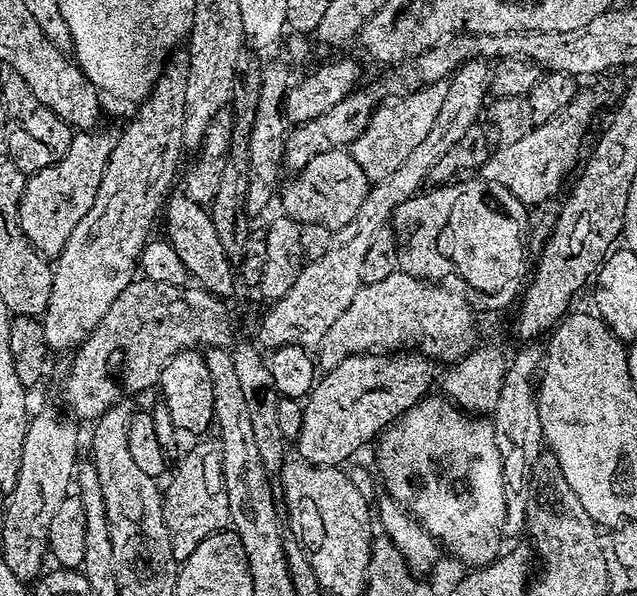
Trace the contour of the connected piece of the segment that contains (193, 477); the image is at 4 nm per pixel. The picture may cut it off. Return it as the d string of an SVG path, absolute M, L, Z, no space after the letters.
M200 442L184 457L174 476L174 480L166 486L162 503L164 506L164 521L167 524L168 532L172 536L171 546L174 556L178 562L189 558L190 554L197 549L198 544L205 538L216 532L223 531L230 521L229 506L226 503L222 481L222 457L219 445L215 442Z

